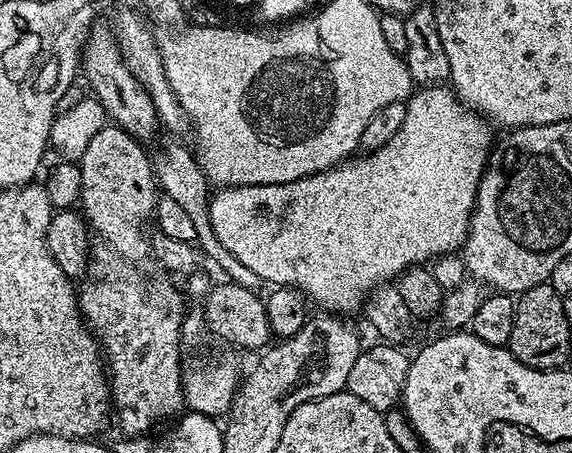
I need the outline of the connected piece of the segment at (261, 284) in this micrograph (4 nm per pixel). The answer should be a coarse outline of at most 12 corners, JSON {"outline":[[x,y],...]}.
{"outline":[[165,146],[153,162],[160,190],[191,217],[195,241],[263,302],[279,287],[223,248],[211,227],[211,191],[194,152]]}

